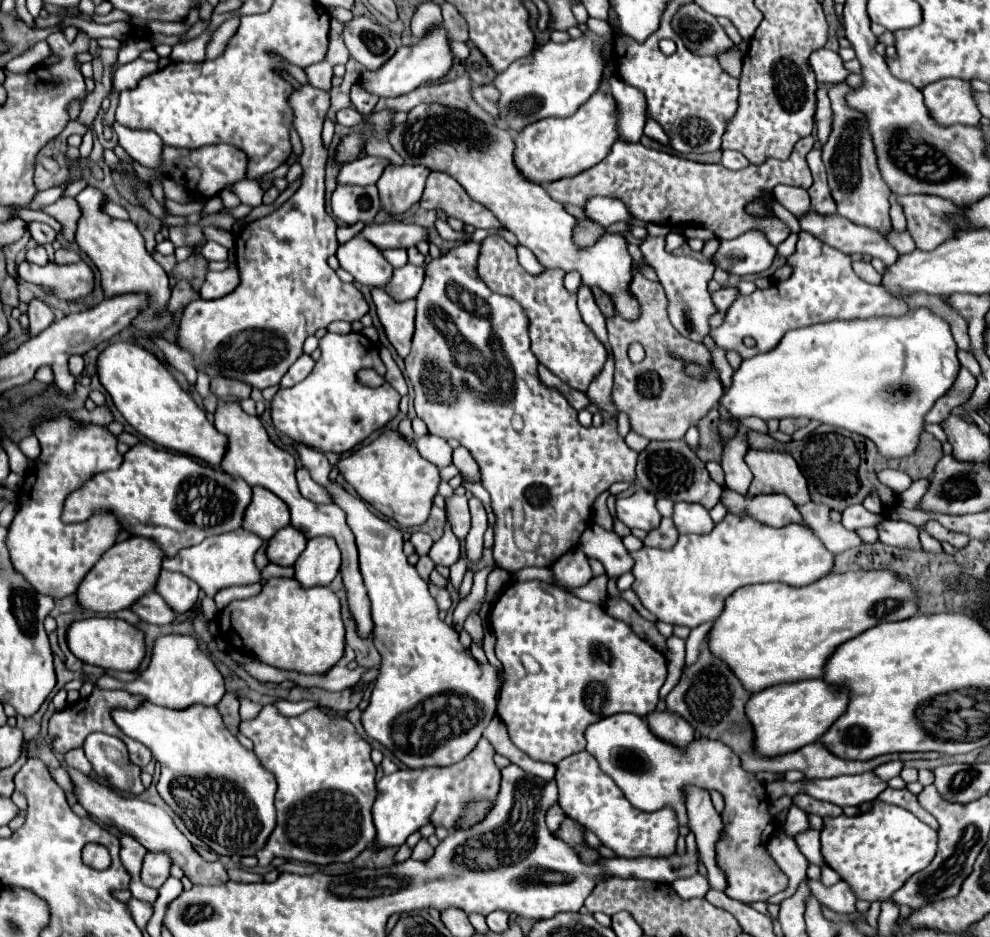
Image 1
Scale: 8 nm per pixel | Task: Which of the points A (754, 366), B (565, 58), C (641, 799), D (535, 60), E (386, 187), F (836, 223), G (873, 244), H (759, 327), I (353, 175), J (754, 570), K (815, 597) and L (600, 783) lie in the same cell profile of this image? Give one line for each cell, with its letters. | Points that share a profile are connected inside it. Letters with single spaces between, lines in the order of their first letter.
A
B D
C
E
F G
H
I
J
K
L

